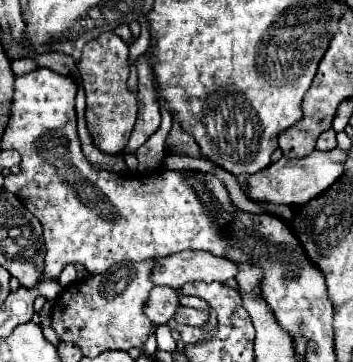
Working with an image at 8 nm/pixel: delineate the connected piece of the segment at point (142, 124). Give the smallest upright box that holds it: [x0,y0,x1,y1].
[125,55,161,153]

